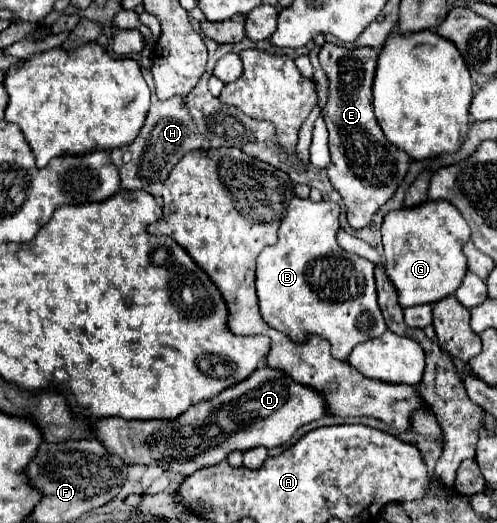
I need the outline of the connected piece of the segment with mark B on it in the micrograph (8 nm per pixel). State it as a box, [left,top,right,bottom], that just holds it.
[256,196,386,360]

